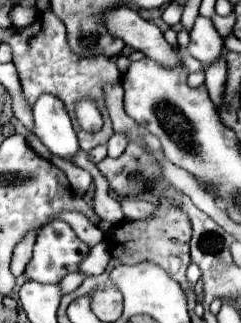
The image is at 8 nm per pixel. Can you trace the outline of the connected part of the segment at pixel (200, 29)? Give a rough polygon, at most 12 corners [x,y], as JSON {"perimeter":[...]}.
{"perimeter":[[197,16],[189,54],[205,66],[223,54],[211,18]]}

